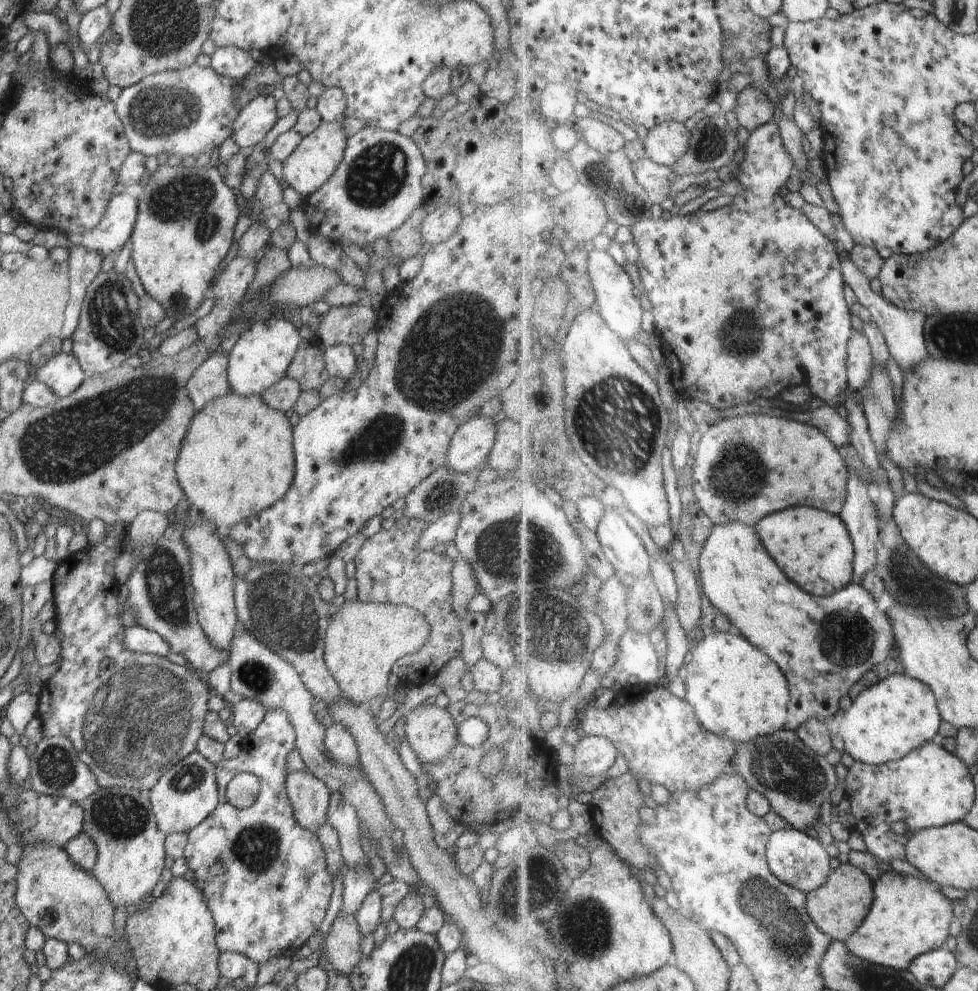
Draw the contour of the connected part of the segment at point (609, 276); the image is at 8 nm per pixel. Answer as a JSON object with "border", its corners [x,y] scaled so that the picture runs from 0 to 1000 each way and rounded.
{"border":[[[607,250],[603,260],[603,276],[611,300],[610,312],[618,319],[618,323],[622,323],[622,327],[626,327],[626,333],[634,335],[634,339],[638,339],[638,343],[652,341],[656,321],[658,321],[658,311],[656,311],[656,305],[648,297],[650,289],[648,289],[644,276],[640,274],[640,270],[632,266],[628,258],[620,252]]]}

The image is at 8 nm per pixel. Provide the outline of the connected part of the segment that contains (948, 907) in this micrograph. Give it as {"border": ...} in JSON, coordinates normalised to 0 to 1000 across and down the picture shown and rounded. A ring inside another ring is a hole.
{"border":[[[912,878],[895,891],[895,911],[885,930],[865,955],[879,967],[900,975],[927,979],[940,965],[967,955],[975,924],[975,908],[966,904],[961,892],[926,884]]]}

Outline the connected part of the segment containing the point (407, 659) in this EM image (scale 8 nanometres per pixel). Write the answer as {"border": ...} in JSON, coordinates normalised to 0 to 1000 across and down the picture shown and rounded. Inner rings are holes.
{"border":[[[423,524],[413,532],[406,531],[399,535],[388,535],[380,542],[373,543],[366,561],[361,565],[364,572],[363,583],[366,605],[391,609],[415,609],[415,612],[429,618],[434,622],[434,626],[438,628],[440,642],[438,642],[436,650],[427,658],[412,662],[400,674],[400,678],[407,682],[410,689],[414,686],[421,688],[421,690],[439,688],[440,684],[444,684],[460,666],[471,664],[472,660],[471,636],[469,635],[472,630],[470,624],[466,622],[466,618],[462,616],[462,574],[464,565],[458,562],[456,558],[427,555],[429,553],[427,545],[429,545],[430,537],[434,537],[436,532],[436,528]]]}

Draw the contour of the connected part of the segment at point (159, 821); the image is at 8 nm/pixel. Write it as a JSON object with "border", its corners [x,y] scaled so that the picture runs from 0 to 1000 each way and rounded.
{"border":[[[199,757],[182,771],[175,772],[151,797],[149,802],[153,806],[160,831],[166,840],[170,843],[191,841],[219,819],[224,808],[220,777],[220,772]]]}

